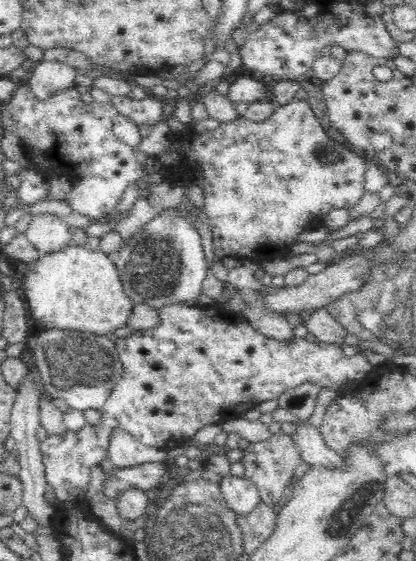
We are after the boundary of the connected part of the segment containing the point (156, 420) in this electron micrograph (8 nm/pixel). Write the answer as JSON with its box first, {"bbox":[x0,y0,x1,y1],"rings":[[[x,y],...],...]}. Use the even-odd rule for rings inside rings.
{"bbox":[40,304,372,501],"rings":[[[174,304],[164,306],[158,309],[157,323],[151,327],[146,327],[142,330],[133,331],[130,336],[117,337],[115,340],[115,346],[119,352],[120,360],[123,364],[123,370],[121,372],[121,379],[114,385],[111,393],[108,395],[104,406],[99,410],[101,419],[98,424],[86,424],[80,428],[80,430],[66,429],[64,434],[50,434],[46,440],[42,440],[40,449],[45,470],[46,484],[52,486],[55,490],[55,496],[57,500],[68,499],[71,501],[78,491],[88,488],[88,480],[90,480],[90,466],[96,464],[98,460],[101,460],[109,453],[109,446],[111,444],[111,438],[113,436],[113,430],[118,428],[123,430],[134,441],[140,442],[147,448],[154,448],[156,450],[169,450],[178,446],[182,446],[183,443],[192,439],[197,431],[207,424],[221,423],[224,419],[240,418],[245,411],[246,407],[256,406],[260,402],[264,402],[270,399],[278,399],[279,396],[288,390],[297,389],[298,386],[304,384],[310,384],[317,386],[320,390],[326,388],[326,390],[337,391],[340,386],[344,384],[353,383],[356,380],[365,378],[370,372],[372,366],[366,361],[362,353],[356,354],[344,354],[341,344],[329,343],[329,342],[309,342],[304,338],[290,337],[289,339],[278,339],[260,334],[253,326],[246,323],[240,314],[236,314],[233,310],[228,310],[224,307],[218,308],[214,304],[210,304],[206,307],[200,305],[191,304]]]}

